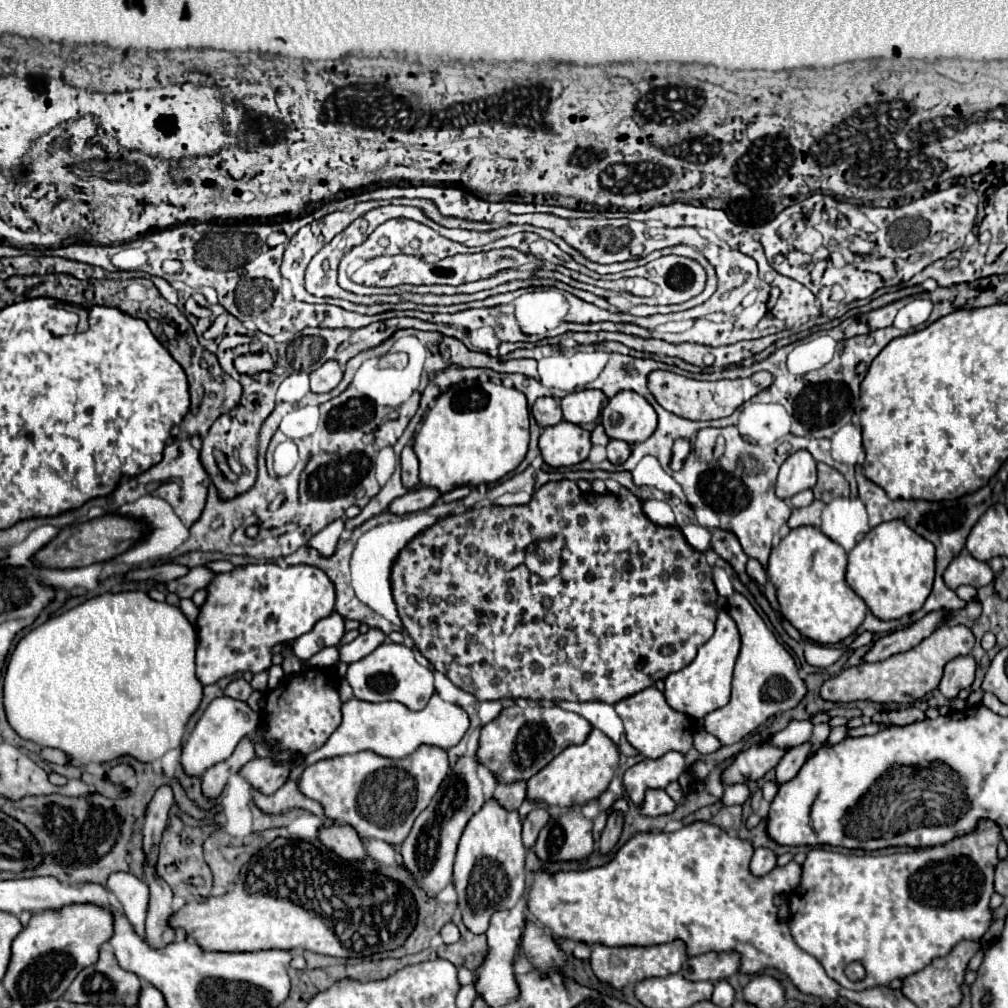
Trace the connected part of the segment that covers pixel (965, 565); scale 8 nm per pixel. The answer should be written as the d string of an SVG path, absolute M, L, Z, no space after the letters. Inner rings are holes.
M970 554L956 556L944 572L944 582L950 590L956 590L958 586L964 586L964 584L982 588L982 586L988 586L992 580L994 580L994 572L990 570L990 564L974 560Z

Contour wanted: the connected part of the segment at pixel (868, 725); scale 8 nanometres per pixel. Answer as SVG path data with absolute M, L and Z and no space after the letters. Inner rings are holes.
M864 715L856 718L851 718L846 723L846 726L856 726L849 728L847 737L860 737L874 735L885 726L872 722L872 720Z

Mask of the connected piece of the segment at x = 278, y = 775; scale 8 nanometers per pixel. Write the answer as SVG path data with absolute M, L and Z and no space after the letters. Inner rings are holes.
M254 758L246 768L242 768L240 776L258 792L270 796L274 794L288 778L290 766L274 764L270 758Z

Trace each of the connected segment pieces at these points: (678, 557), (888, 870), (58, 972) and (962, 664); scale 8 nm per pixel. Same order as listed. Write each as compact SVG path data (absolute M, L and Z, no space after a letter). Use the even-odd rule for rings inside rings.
M560 480L560 482L548 482L542 488L538 488L532 494L530 504L526 506L488 506L488 508L472 508L458 516L446 516L426 532L418 534L398 556L392 568L392 594L394 602L398 606L400 620L414 640L416 648L426 656L438 672L448 676L460 690L474 694L478 700L500 700L500 698L528 698L528 700L574 700L574 702L606 702L616 704L618 700L624 700L628 696L634 696L642 692L644 688L652 686L656 680L666 678L670 672L676 672L678 668L684 668L694 660L698 648L710 640L714 634L714 622L718 614L718 592L712 582L712 568L708 566L704 554L690 548L686 538L678 528L662 528L656 526L646 518L642 512L642 502L626 488L622 488L616 496L614 494L594 494L594 492L582 492L576 482L572 480ZM564 536L568 540L568 570L562 570L558 576L544 580L536 574L532 574L524 564L524 554L530 542ZM438 568L438 578L442 580L438 592L434 598L430 598L426 588L426 576L432 574ZM670 646L670 654L662 654L660 648ZM640 656L646 658L646 664L642 670L636 668Z
M982 822L978 824L976 832L962 836L958 840L952 840L948 844L940 844L940 846L932 846L926 850L918 850L918 852L906 852L906 854L888 854L888 856L854 856L854 854L840 854L840 852L832 852L832 850L822 850L822 848L812 848L808 852L806 862L802 864L802 882L800 886L790 894L790 918L788 918L788 926L790 932L796 940L796 944L806 950L808 954L816 956L818 962L824 966L826 974L830 978L834 978L838 984L842 984L848 990L868 990L868 988L876 988L876 986L888 986L892 980L896 978L906 978L918 970L922 970L924 966L928 966L934 958L938 956L946 956L960 940L980 940L986 930L992 924L992 910L990 910L990 896L994 894L994 868L998 864L998 848L1000 842L1000 828L992 822ZM850 962L862 962L866 966L866 980L862 982L850 982L844 974L844 968Z
M70 904L58 910L38 912L12 944L12 960L4 976L4 988L16 1006L58 1000L72 984L76 974L98 960L100 946L108 942L112 934L112 912L96 904Z
M972 656L954 658L952 662L946 664L944 676L942 676L942 682L940 682L938 690L946 698L956 698L960 690L972 686L972 682L974 682L974 670L976 670L976 662L974 662Z

